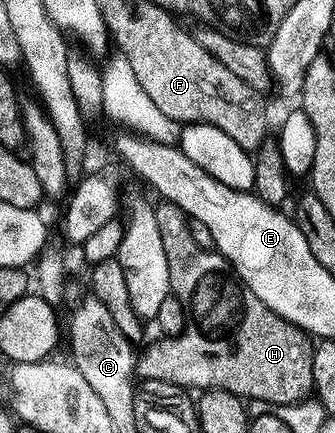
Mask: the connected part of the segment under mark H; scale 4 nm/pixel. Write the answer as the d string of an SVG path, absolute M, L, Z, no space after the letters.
M159 203L154 206L157 231L165 242L165 259L169 259L171 291L187 312L184 331L180 337L159 341L137 357L137 377L140 382L168 381L188 391L220 389L243 398L244 402L264 401L269 407L295 405L308 400L316 392L314 383L313 341L303 330L282 321L273 310L265 307L257 295L235 274L229 262L217 251L197 247L193 239L191 218L181 207Z

